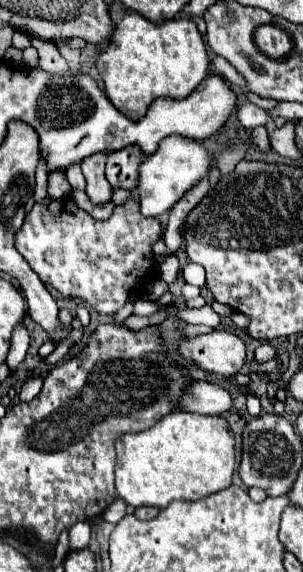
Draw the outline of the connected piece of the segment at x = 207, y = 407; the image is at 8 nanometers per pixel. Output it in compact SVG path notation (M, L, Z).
M194 381L194 385L190 385L190 393L186 393L182 401L178 401L180 411L202 415L222 415L230 407L232 407L230 393L208 381Z

